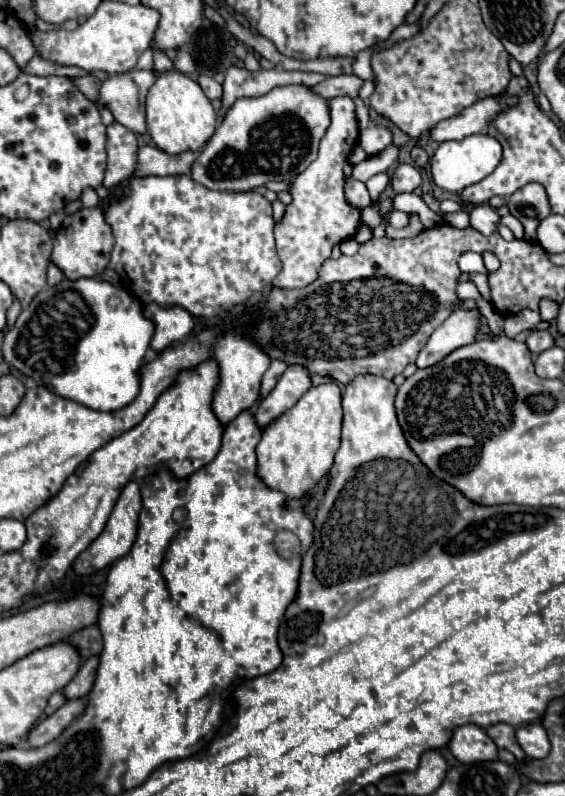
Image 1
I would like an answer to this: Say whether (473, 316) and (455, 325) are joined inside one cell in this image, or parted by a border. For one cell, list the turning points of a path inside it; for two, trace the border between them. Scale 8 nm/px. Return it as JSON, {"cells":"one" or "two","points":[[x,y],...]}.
{"cells":"one","points":[[464,325]]}

